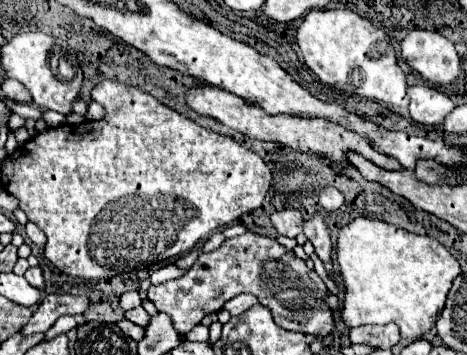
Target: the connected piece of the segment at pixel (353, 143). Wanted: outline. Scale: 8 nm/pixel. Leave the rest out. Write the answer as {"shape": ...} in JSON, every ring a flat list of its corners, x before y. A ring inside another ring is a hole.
{"shape":[[200,84,196,88,190,88,186,92,186,104,198,112,198,114,204,114,204,116,210,116,218,122,222,122,224,126,236,130,236,132,242,132,250,138,256,138,256,140,266,140,266,142,278,142,282,146,290,146,298,152,306,152,306,154,316,154,316,156,326,156,334,162,340,162,340,164,346,164,346,154,348,150,352,152,360,152,364,154,368,160,372,160,376,166,380,168,388,168,388,170,400,170,400,164,396,160,392,160,390,156,384,156,376,150,372,150,372,146,362,138,358,136,356,132,348,130,348,128,340,128,340,124,334,124,334,122,328,122,328,120,322,120,322,118,300,118,300,116,288,116,288,114,266,114,262,108,250,104,250,102,244,102,242,98,230,94,230,92,224,92,216,86,210,86,210,84]]}

